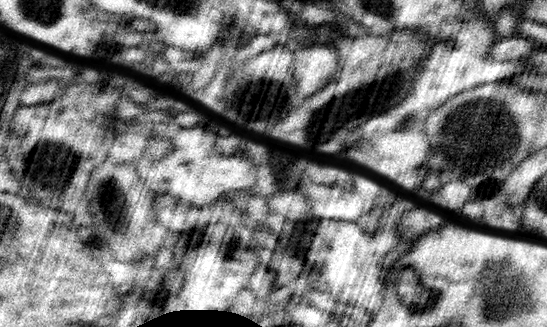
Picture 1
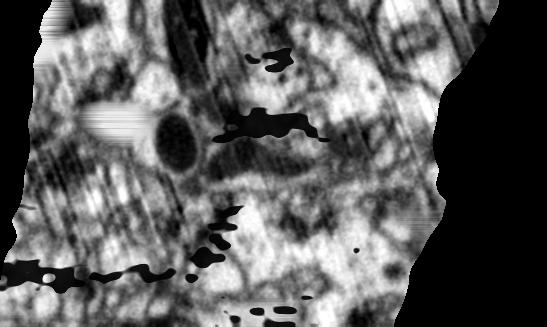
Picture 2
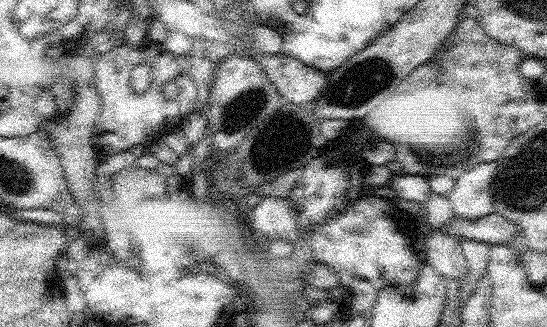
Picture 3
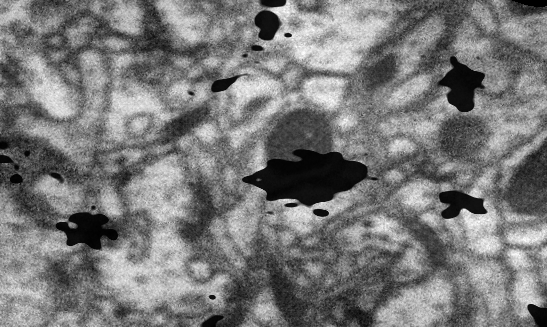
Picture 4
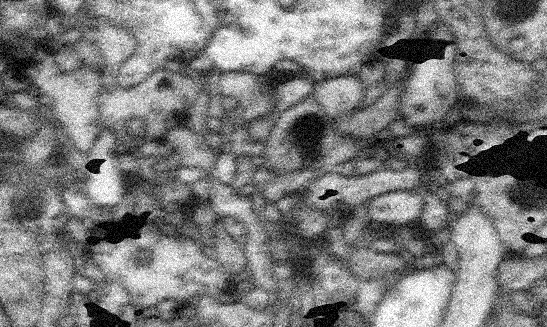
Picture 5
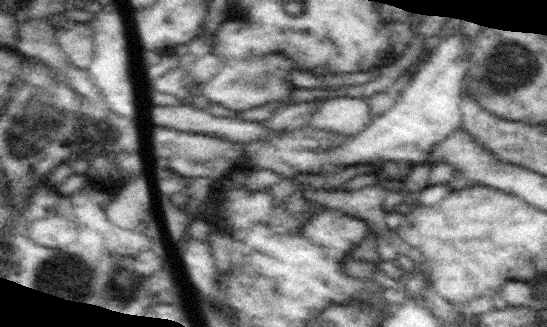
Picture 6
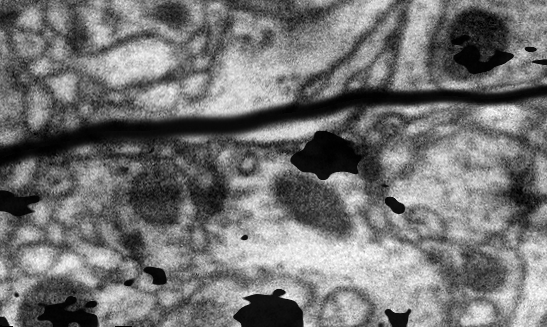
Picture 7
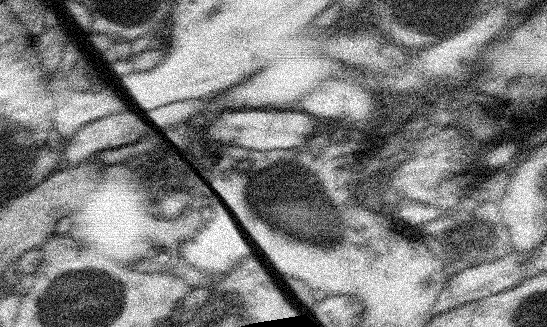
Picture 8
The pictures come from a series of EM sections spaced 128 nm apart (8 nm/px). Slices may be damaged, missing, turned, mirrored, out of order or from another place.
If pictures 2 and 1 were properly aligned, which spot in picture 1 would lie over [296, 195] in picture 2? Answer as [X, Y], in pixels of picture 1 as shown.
[256, 203]

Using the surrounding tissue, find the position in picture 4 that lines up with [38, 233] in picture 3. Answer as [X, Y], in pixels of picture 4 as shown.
[44, 235]

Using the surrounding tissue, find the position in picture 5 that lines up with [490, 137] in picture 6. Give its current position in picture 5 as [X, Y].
[503, 84]

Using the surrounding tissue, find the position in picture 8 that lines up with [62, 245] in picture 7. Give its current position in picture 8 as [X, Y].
[76, 243]

